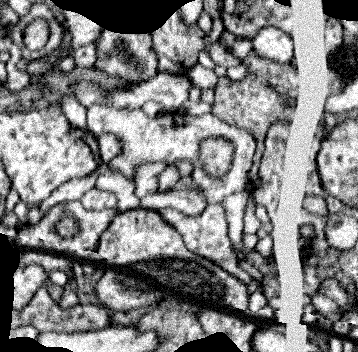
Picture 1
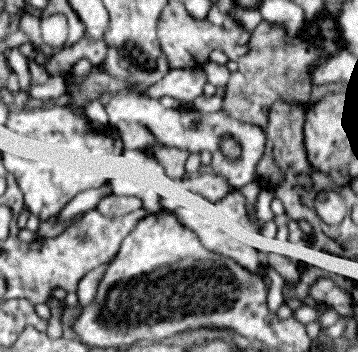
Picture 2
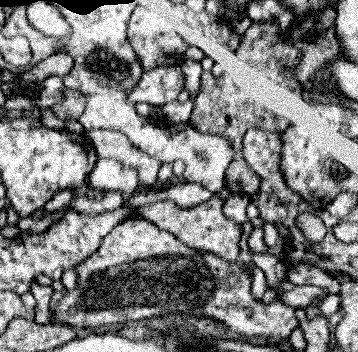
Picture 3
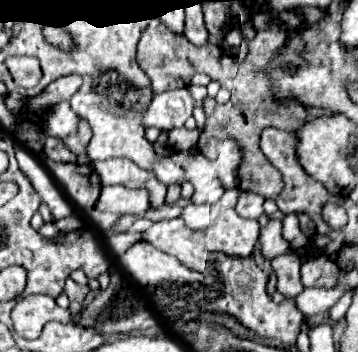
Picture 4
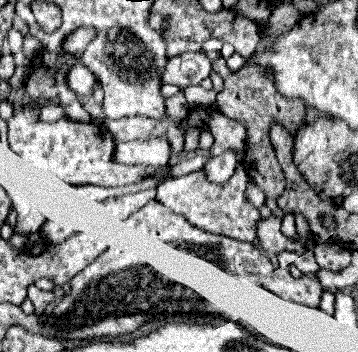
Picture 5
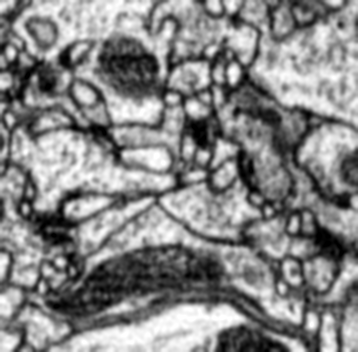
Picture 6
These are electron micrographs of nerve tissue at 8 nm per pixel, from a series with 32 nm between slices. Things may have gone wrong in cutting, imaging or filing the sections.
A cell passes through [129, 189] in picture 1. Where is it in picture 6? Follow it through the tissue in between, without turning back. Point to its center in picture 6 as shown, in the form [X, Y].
[150, 157]

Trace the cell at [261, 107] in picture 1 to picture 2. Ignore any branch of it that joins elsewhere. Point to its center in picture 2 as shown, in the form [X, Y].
[277, 65]

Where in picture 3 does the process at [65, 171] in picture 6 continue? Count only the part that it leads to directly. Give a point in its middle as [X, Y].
[36, 164]

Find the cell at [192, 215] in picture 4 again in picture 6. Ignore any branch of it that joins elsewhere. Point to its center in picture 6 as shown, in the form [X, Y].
[220, 180]

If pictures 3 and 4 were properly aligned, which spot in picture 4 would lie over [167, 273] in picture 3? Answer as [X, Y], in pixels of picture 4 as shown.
[175, 297]

